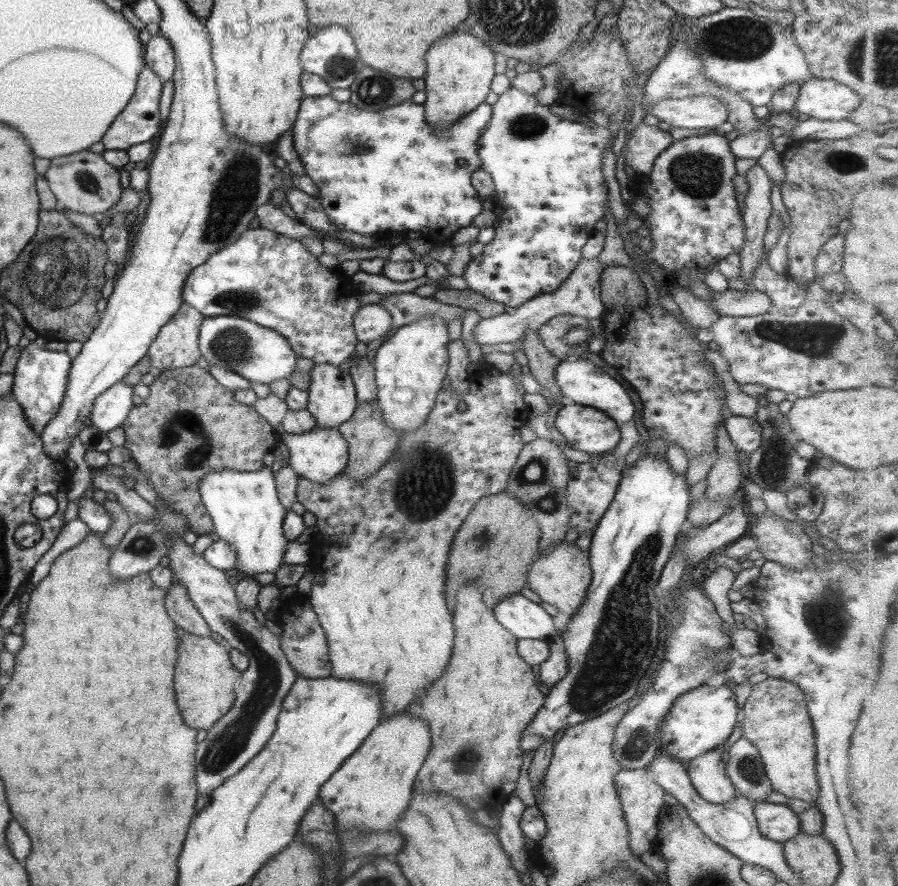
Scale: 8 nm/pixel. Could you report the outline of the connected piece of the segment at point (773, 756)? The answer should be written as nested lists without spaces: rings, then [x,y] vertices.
[[[767,677],[751,685],[743,704],[742,737],[757,749],[765,776],[775,792],[810,804],[817,798],[814,732],[803,691],[783,679]]]

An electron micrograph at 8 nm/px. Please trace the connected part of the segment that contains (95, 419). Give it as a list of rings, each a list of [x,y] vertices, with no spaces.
[[[123,381],[114,382],[104,390],[93,403],[87,425],[92,426],[105,434],[117,426],[121,426],[128,412],[133,407],[132,386],[127,386]]]

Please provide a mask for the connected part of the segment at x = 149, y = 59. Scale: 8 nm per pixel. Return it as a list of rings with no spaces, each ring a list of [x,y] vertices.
[[[157,34],[151,37],[143,47],[144,67],[151,69],[161,82],[167,82],[174,73],[174,55],[169,42]]]

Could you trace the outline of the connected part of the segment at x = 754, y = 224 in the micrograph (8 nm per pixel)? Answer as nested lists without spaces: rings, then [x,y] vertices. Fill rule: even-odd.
[[[755,163],[744,177],[749,190],[744,196],[745,206],[740,216],[744,226],[744,241],[738,252],[740,258],[738,278],[747,284],[746,290],[749,290],[753,288],[751,273],[759,267],[764,254],[763,237],[767,217],[773,213],[769,204],[771,182],[765,170]]]

